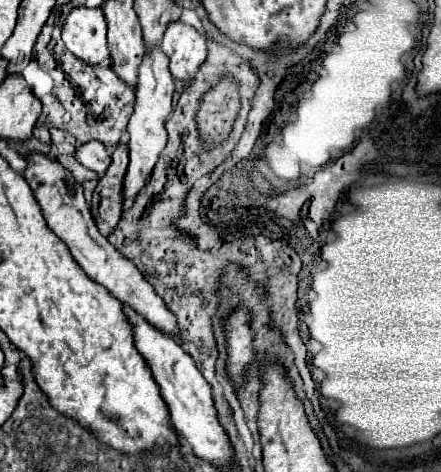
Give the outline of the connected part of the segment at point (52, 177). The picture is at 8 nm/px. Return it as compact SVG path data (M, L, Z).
M31 154L27 158L27 162L29 162L29 168L25 172L25 180L33 188L33 194L35 194L37 202L41 204L41 212L47 220L47 226L67 244L75 262L89 274L89 278L93 282L105 286L111 296L115 296L123 304L131 306L153 328L161 330L161 334L179 338L181 330L177 326L177 316L165 306L165 302L161 300L161 296L157 296L153 286L149 286L149 282L145 282L145 278L137 270L137 266L133 266L133 262L129 262L123 254L119 254L107 242L107 238L99 234L99 230L93 222L93 216L89 212L89 206L83 198L81 184L77 184L73 180L73 176L69 176L69 172L57 160L45 158L41 154Z

